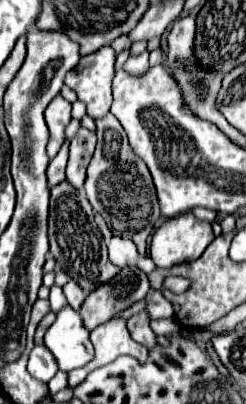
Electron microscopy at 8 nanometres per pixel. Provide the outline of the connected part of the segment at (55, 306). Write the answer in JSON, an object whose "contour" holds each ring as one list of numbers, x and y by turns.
{"contour":[[53,285,53,291,51,290,49,301,51,304,50,310,53,312,58,312,60,309,62,309,62,307,68,305,62,288,57,285]]}

